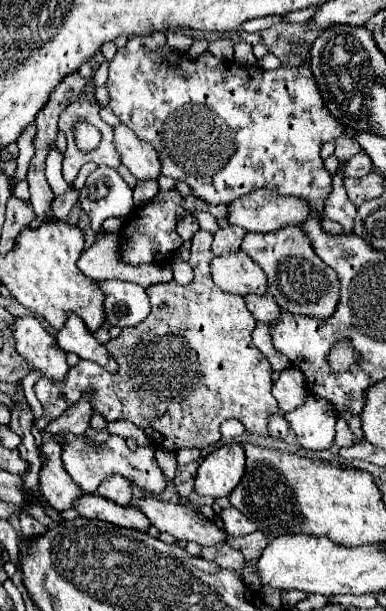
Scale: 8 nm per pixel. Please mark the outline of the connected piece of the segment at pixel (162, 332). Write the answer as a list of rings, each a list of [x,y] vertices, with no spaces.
[[[199,230],[193,236],[189,264],[193,268],[193,282],[181,286],[177,282],[153,284],[145,292],[151,300],[151,314],[147,320],[139,322],[133,328],[123,328],[119,338],[107,344],[107,352],[117,360],[119,372],[109,376],[105,368],[79,360],[77,366],[69,368],[63,382],[53,382],[41,378],[35,384],[35,394],[43,404],[43,416],[35,420],[35,426],[43,430],[51,420],[59,418],[69,406],[77,404],[81,398],[89,398],[93,412],[101,414],[105,420],[127,420],[139,426],[155,448],[163,450],[183,450],[183,448],[205,448],[221,440],[219,426],[221,422],[235,418],[243,422],[247,432],[267,434],[267,418],[277,410],[277,400],[271,394],[271,366],[255,348],[251,332],[255,328],[255,318],[245,306],[243,296],[223,292],[211,278],[209,264],[215,258],[211,252],[213,234]]]

